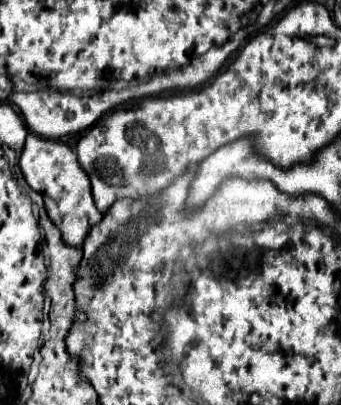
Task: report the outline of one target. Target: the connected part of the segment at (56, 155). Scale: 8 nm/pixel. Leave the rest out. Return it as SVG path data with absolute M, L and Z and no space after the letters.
M30 133L26 139L22 157L20 157L20 169L22 169L28 185L34 191L42 193L46 211L48 211L50 219L62 231L64 241L70 245L82 247L88 229L94 223L98 223L102 219L102 215L94 205L94 199L90 193L90 179L82 171L78 159L76 159L76 153L62 141L44 139L44 137Z

